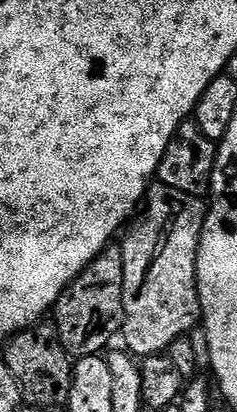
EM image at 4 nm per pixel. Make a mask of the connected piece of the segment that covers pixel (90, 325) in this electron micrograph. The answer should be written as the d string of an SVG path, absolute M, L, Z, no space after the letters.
M111 245L95 257L62 291L52 308L52 323L67 355L102 355L121 332L124 321L124 261L122 248Z

